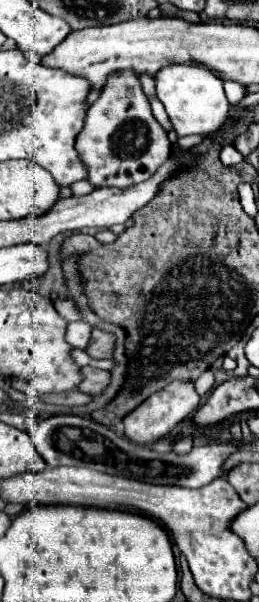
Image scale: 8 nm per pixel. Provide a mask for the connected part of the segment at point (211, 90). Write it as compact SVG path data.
M196 65L164 67L156 75L156 93L174 125L174 131L180 137L194 135L194 133L208 135L212 131L218 131L228 121L230 103L224 95L222 81L204 67L196 67Z

